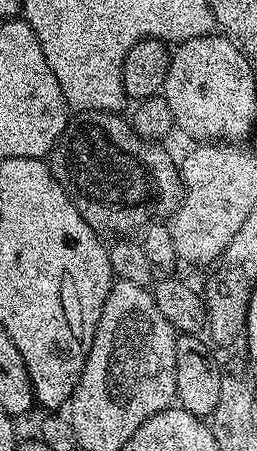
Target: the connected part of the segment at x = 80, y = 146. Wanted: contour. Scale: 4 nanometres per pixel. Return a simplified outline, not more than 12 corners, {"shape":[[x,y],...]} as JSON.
{"shape":[[77,112],[54,179],[101,235],[180,207],[163,144],[127,116]]}

